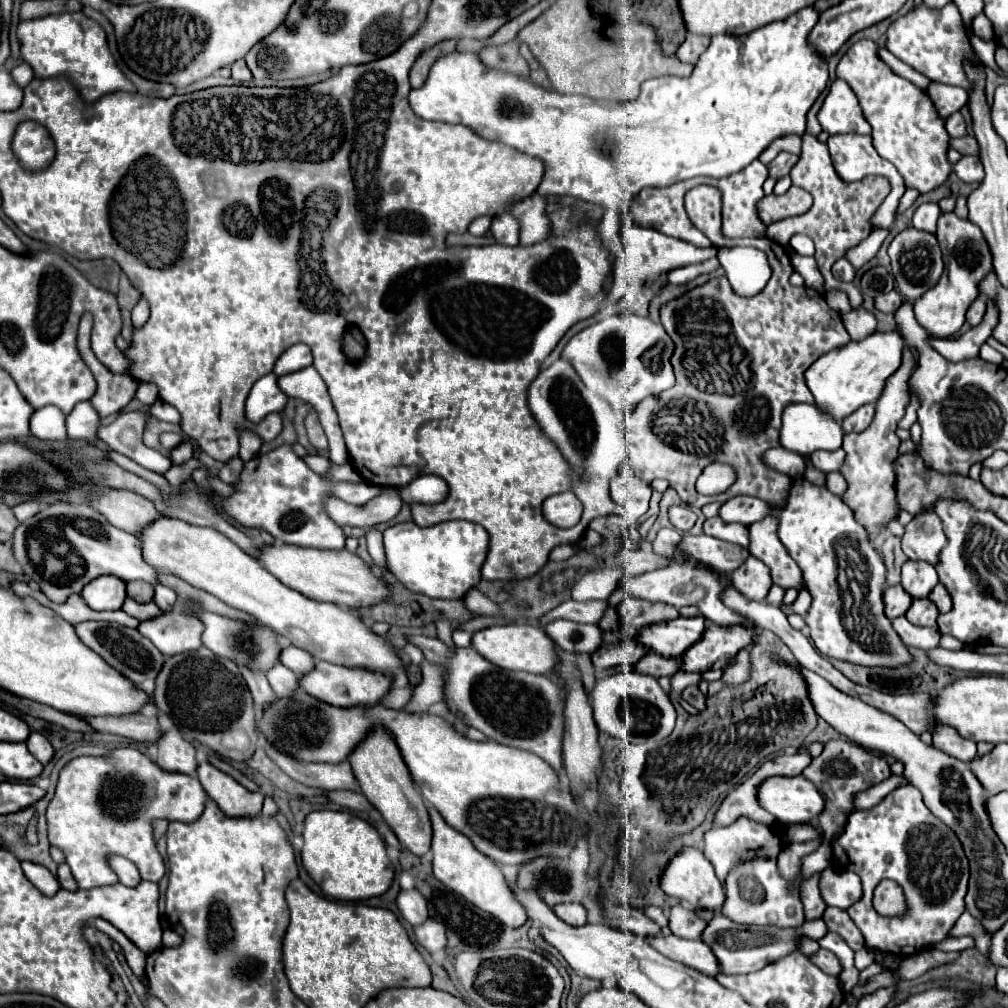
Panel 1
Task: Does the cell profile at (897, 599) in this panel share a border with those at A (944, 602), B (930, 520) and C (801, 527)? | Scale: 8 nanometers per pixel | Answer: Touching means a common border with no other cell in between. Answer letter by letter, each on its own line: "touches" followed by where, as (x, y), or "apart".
A: apart
B: apart
C: touches (884, 606)

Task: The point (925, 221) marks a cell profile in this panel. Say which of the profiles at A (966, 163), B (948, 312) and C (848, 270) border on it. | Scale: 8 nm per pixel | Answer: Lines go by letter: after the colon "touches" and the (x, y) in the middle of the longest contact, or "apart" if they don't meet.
A: apart
B: touches (936, 223)
C: apart

